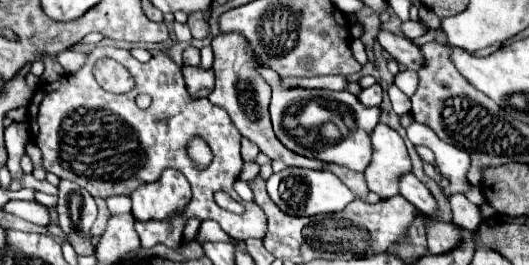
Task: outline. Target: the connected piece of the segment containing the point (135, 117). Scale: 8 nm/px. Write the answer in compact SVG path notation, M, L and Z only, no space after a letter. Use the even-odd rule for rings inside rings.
M96 47L92 59L88 59L80 71L64 75L54 83L42 83L28 105L28 113L32 141L42 149L46 169L60 179L78 183L92 197L108 199L112 195L130 195L142 183L160 179L166 169L182 171L192 185L192 199L172 223L145 221L137 224L135 220L134 226L144 249L150 249L156 243L180 245L184 225L194 217L200 221L214 219L234 239L246 241L250 237L262 239L266 235L264 211L254 201L242 201L234 191L234 183L244 165L240 155L242 135L236 131L224 109L212 105L208 99L192 97L188 93L182 69L168 55L160 53L148 63L140 63L128 49ZM102 57L118 59L118 63L134 75L136 87L130 93L114 95L100 89L92 69ZM138 93L148 93L152 97L148 109L136 105L134 99ZM192 135L204 137L212 147L214 159L204 171L192 167L192 161L186 155L186 141ZM216 191L226 191L232 199L244 205L244 213L236 215L218 207L214 201Z

